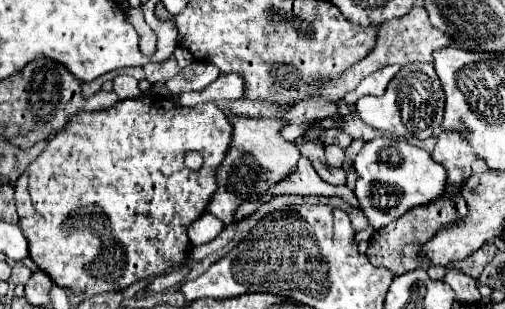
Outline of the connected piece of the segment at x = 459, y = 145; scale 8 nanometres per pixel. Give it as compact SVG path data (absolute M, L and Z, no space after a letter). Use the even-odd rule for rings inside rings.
M442 132L432 150L432 158L446 168L446 192L460 192L462 184L472 174L472 164L476 162L474 150L460 134Z

